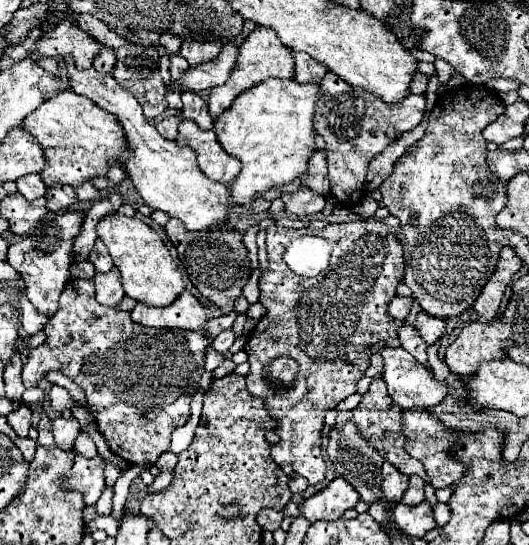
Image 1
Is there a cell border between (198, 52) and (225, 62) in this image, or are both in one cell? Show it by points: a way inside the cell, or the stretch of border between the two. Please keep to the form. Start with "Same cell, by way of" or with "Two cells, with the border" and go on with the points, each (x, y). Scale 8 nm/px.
Two cells, with the border (189, 68), (198, 67), (198, 65), (206, 64), (208, 61), (215, 59), (222, 50), (222, 43)

